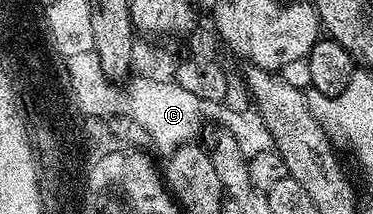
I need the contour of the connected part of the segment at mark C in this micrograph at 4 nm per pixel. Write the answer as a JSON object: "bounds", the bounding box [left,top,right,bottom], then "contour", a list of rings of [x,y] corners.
{"bounds":[125,75,204,151],"contour":[[[141,75],[133,77],[125,82],[126,105],[130,108],[131,115],[138,120],[139,127],[154,140],[153,148],[169,151],[177,145],[193,142],[197,138],[194,136],[197,135],[198,128],[202,125],[204,102],[196,99],[196,95],[190,94],[189,91],[184,91],[184,87],[175,81],[156,83]]]}

